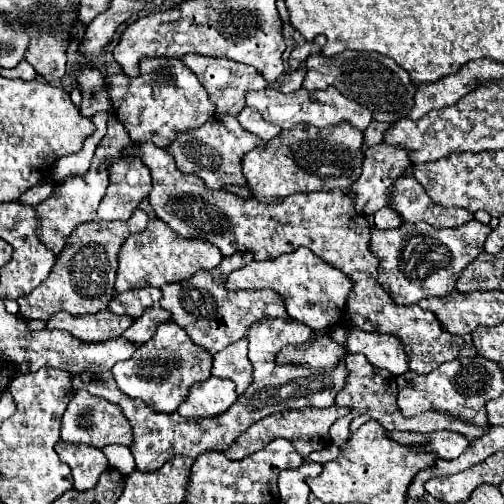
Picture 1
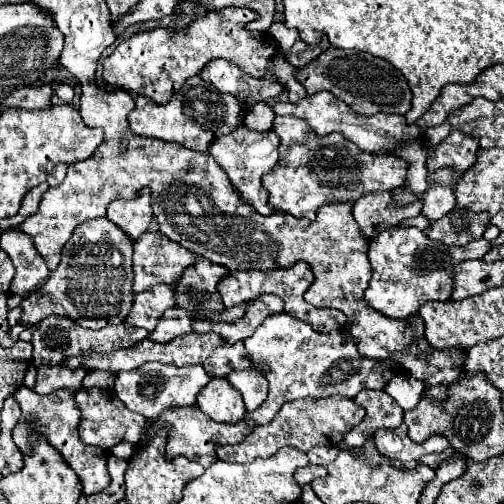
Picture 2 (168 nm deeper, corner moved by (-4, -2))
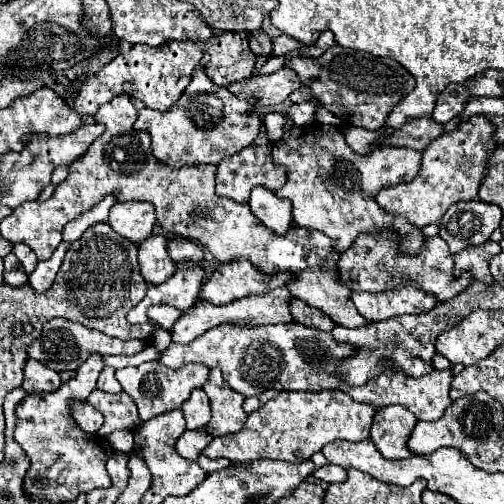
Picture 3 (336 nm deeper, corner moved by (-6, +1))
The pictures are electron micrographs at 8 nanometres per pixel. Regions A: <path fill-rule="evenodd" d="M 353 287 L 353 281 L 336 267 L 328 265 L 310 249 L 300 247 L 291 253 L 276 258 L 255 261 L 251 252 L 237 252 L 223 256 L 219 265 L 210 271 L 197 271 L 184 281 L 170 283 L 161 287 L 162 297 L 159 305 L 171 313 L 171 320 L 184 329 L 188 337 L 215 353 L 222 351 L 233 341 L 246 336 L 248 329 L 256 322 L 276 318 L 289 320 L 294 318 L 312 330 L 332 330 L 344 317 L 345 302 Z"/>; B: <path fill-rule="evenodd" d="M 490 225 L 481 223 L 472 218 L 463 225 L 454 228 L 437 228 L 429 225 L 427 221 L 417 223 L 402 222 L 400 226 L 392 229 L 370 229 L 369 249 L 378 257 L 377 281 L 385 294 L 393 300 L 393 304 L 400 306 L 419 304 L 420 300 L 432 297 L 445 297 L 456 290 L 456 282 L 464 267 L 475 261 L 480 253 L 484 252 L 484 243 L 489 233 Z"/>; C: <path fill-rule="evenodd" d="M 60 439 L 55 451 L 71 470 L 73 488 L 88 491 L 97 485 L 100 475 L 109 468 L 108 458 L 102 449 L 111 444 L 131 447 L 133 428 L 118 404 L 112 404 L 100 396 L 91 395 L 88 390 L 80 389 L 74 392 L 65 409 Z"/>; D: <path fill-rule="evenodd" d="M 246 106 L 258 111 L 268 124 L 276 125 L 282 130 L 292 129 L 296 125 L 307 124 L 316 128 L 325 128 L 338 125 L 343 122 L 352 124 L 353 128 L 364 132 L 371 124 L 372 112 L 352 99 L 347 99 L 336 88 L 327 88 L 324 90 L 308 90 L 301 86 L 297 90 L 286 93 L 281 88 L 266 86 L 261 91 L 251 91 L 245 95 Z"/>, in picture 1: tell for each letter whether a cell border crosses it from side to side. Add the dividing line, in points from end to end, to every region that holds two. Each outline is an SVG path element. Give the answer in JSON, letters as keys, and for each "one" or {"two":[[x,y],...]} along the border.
{"A":{"two":[[252,259],[234,270],[224,284],[233,290],[274,290],[283,299],[290,318]]},"B":"one","C":{"two":[[61,440],[89,444],[101,449]]},"D":"one"}

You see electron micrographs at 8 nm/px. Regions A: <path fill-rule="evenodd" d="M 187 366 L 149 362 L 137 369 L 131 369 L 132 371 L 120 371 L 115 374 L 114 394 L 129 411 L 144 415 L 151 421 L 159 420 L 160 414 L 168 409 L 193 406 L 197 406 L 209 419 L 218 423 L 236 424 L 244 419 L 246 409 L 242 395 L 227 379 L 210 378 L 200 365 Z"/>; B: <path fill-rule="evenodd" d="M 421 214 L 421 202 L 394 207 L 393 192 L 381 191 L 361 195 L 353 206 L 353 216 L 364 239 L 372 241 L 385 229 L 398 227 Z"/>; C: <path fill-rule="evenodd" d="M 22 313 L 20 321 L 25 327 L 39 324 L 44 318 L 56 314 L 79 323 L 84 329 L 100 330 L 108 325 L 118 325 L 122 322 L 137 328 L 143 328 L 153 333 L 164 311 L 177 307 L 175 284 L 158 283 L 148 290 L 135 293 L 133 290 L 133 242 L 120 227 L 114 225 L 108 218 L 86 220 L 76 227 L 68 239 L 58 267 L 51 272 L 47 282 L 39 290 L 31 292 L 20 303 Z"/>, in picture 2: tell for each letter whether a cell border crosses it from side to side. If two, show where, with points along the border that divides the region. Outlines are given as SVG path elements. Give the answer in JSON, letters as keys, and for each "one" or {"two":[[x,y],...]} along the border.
{"A":{"two":[[211,378],[196,395],[195,403],[197,405]]},"B":"one","C":{"two":[[135,293],[131,308],[124,319],[125,321]]}}

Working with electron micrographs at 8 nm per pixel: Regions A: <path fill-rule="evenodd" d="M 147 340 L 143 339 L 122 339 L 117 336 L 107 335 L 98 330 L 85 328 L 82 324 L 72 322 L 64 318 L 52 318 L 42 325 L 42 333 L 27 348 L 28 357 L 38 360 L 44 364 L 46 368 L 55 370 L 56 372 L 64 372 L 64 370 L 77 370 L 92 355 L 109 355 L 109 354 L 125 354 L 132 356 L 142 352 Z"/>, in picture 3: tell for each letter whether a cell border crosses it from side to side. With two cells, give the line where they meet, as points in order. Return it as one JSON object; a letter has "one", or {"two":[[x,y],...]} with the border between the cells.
{"A":"one"}

